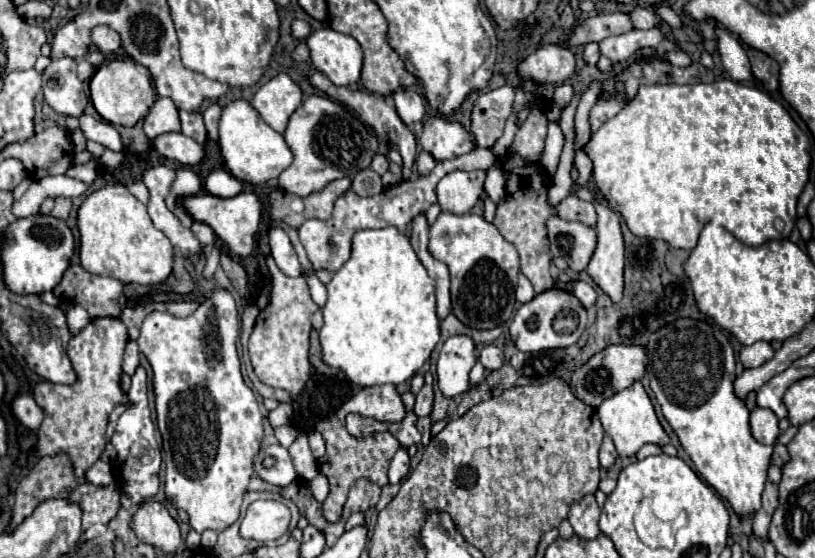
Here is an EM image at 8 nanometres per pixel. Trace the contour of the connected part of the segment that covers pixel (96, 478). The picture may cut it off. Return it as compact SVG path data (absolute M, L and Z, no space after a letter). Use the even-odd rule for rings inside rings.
M96 461L88 471L86 471L86 479L98 487L102 485L108 485L114 481L114 475L112 475L112 467L104 461Z

